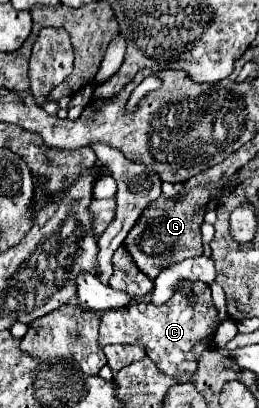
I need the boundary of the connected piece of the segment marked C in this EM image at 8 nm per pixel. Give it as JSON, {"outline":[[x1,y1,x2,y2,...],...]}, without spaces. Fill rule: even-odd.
{"outline":[[180,281,178,291,164,305,130,305,124,309,106,311,100,319,100,347,112,343,142,343,146,355,162,369,166,375,180,381,180,385,192,385,192,375,196,373,198,361,194,357,194,345,210,339,218,327,218,311,210,297,210,287,206,283],[194,291,196,301,190,303,186,293]]}

